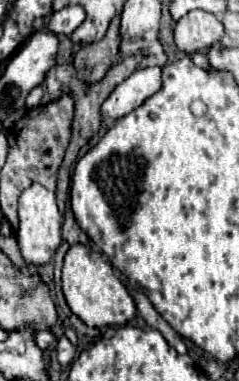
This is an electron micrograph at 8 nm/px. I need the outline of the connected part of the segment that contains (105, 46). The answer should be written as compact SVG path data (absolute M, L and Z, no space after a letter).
M116 16L106 32L106 36L92 44L82 44L78 54L74 56L74 68L78 80L86 84L94 84L104 78L108 68L118 58L120 46L120 16Z

